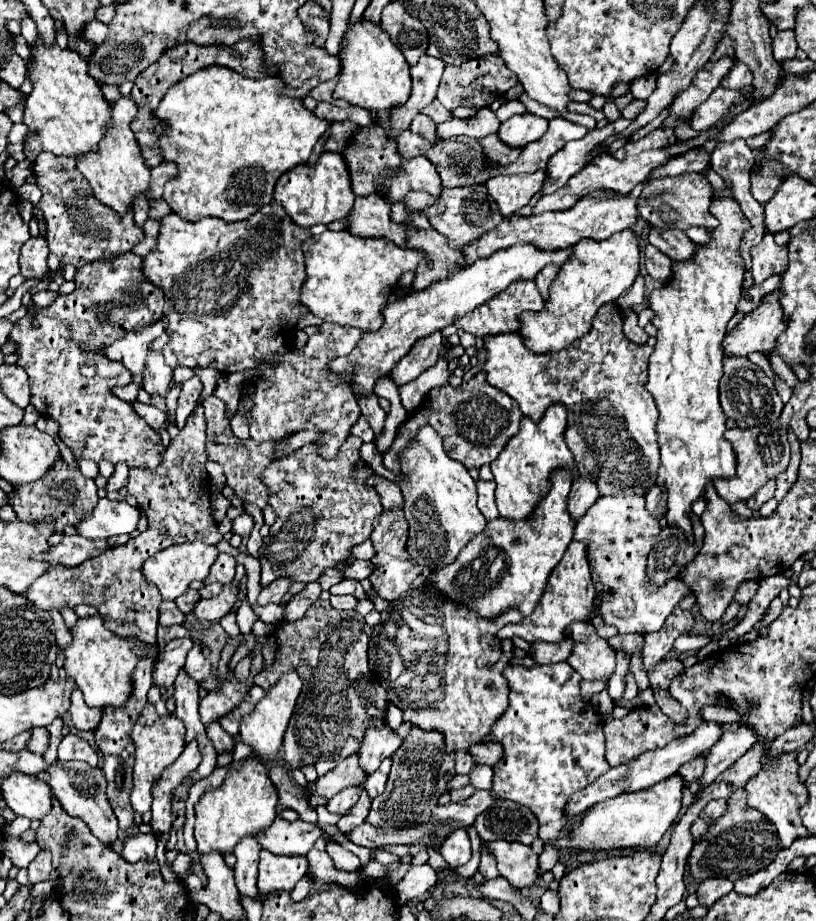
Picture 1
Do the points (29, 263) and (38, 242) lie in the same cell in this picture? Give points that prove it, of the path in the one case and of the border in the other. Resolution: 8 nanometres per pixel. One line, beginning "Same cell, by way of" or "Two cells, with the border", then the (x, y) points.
Same cell, by way of (37, 255)

